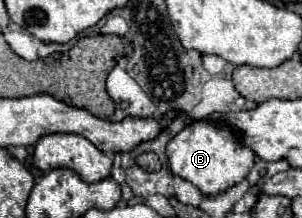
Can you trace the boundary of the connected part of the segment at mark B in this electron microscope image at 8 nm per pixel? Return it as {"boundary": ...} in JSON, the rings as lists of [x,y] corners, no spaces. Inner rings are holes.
{"boundary":[[[198,120],[180,130],[166,146],[168,166],[174,176],[192,182],[204,196],[216,196],[240,184],[254,166],[254,152],[244,148],[240,138],[228,126],[216,126],[208,120]]]}

